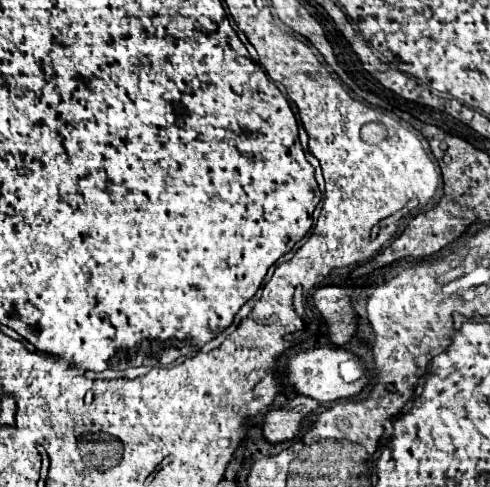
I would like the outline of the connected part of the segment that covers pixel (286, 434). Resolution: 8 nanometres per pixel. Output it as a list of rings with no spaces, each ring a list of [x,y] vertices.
[[[296,396],[292,400],[292,406],[284,406],[284,408],[276,408],[270,410],[264,420],[262,420],[262,434],[268,442],[284,442],[284,440],[292,440],[304,418],[318,408],[318,402],[312,398],[304,398],[304,396]]]

